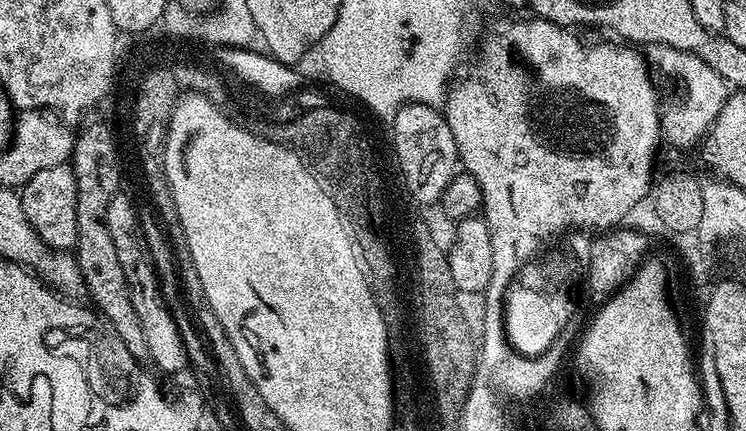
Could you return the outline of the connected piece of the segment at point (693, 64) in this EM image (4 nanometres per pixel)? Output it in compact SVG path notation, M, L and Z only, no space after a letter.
M656 46L651 49L650 60L664 72L680 72L680 80L684 83L684 101L680 105L672 104L662 112L662 136L676 148L692 148L701 143L712 128L712 123L718 118L722 106L730 95L730 85L702 58L698 58L689 52L683 52L678 48Z

